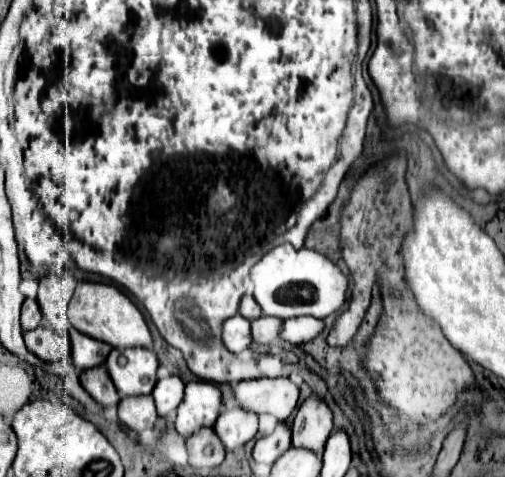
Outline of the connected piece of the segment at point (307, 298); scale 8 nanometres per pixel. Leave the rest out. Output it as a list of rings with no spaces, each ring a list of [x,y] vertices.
[[[283,243],[271,249],[253,269],[253,295],[263,309],[263,315],[275,315],[283,319],[311,315],[325,319],[327,315],[339,311],[345,305],[349,281],[341,269],[329,261],[325,255],[313,249],[295,249],[289,243]]]

